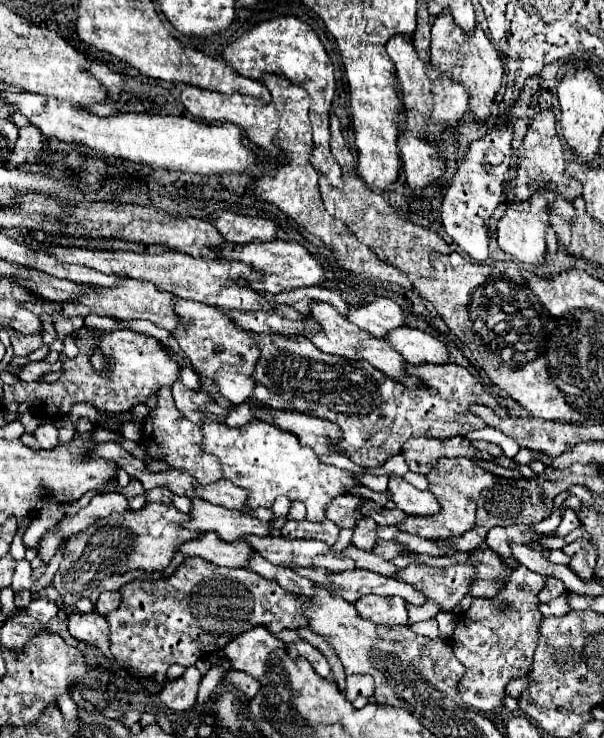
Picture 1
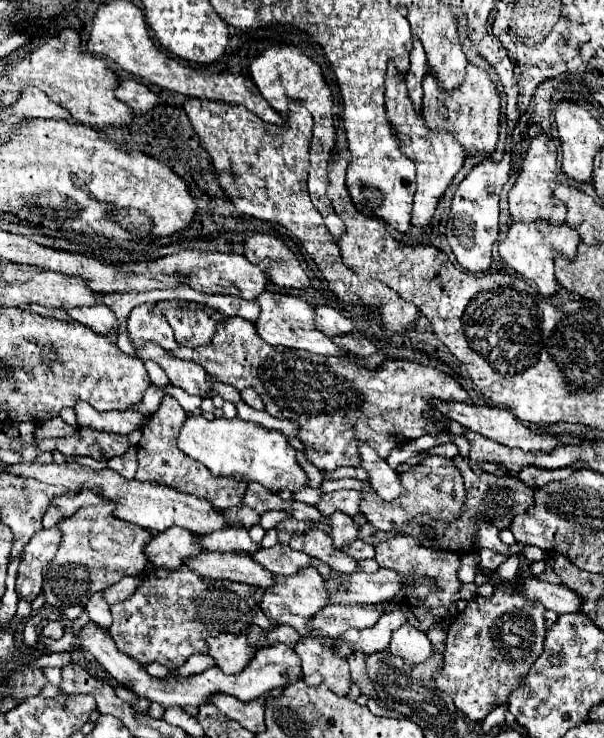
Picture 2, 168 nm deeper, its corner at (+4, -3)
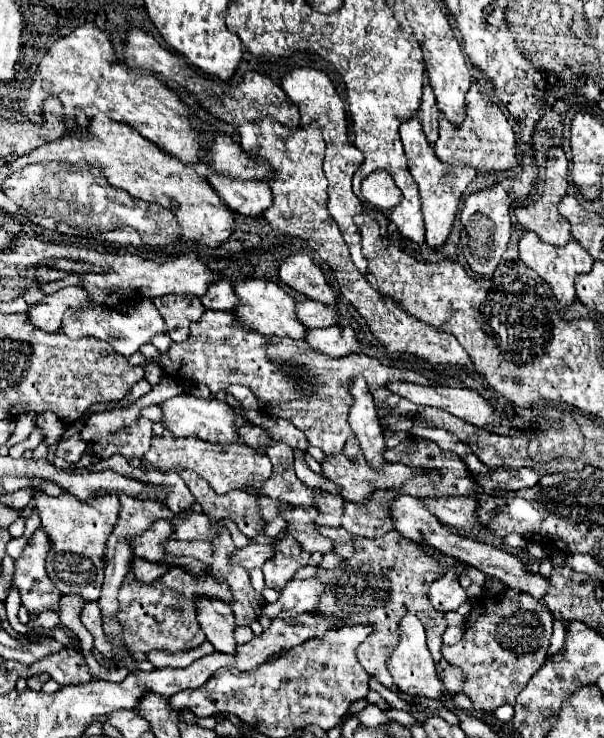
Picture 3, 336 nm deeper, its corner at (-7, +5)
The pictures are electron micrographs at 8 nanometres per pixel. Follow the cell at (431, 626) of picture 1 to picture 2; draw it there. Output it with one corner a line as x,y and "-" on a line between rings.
406,623
392,635
390,653
400,655
410,665
416,665
432,653
432,643
426,633
420,633
420,629

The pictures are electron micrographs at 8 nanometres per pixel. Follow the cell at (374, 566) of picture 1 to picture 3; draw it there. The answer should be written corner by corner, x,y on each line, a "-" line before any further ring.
293,507
293,509
285,509
283,519
287,521
285,529
295,537
295,541
301,545
301,549
313,553
329,553
333,549
331,541
325,539
323,535
317,533
315,529
315,515
317,511
313,507

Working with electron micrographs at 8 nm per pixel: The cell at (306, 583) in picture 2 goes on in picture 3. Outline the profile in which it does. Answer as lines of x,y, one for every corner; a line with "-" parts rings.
291,535
273,541
273,547
275,555
269,561
265,561
261,571
265,575
265,585
277,591
281,591
301,567
307,567
309,563
321,563
323,559
321,553
303,551

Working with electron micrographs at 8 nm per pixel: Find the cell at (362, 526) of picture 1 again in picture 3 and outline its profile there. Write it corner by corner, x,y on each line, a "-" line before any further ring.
317,491
313,497
313,507
317,509
317,525
325,527
339,527
341,525
341,515
343,515
343,497
339,493
327,493
327,491

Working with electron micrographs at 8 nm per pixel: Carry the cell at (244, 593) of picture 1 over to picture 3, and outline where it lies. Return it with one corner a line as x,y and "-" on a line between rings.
171,567
159,579
151,583
141,583
135,579
133,571
129,569
117,595
119,601
117,617
123,629
123,641
127,649
131,649
131,653
135,651
147,653
151,649
179,653
199,647
205,641
205,635
195,619
195,603
199,599
197,595
209,595
225,603
231,603
231,591
227,583
219,583
211,575
193,577
179,567

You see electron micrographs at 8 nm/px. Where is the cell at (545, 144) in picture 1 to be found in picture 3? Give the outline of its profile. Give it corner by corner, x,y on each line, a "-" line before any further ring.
553,147
549,151
549,157
547,157
547,179
543,181
541,189
539,189
539,197
535,197
535,201
527,201
525,207
517,207
515,209
515,217
517,221
527,229
527,231
533,231
539,235
539,239
555,245
555,247
561,247
561,245
567,245
571,241
571,231
569,231
569,223
567,219
559,213
559,203
561,199
567,195
567,187
569,187
569,181
567,181
567,157
565,157
565,151
561,147

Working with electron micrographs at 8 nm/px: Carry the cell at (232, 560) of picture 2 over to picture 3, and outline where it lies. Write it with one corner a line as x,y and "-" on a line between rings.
167,541
167,553
191,555
203,563
213,563
213,551
209,541

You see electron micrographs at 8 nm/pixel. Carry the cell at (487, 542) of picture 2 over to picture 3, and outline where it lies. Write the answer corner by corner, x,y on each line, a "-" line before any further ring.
433,497
421,499
427,509
439,517
441,523
457,529
459,533
479,533
483,527
475,519
477,501
473,497

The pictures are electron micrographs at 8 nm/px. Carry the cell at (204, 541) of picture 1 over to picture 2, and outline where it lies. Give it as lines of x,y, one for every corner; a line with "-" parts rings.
170,527
154,535
144,551
150,563
168,569
180,569
184,561
204,553
202,545
198,543
198,535
180,527

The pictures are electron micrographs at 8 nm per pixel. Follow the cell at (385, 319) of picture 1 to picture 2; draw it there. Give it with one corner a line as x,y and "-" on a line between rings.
316,307
316,327
330,337
344,337
356,331
358,323
354,319
344,317
340,311
332,307

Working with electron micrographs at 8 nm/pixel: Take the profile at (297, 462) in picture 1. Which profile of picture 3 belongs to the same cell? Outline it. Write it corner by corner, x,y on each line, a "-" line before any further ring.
177,395
177,397
171,397
167,401
163,401
161,405
161,423
175,435
175,437
189,437
189,435
195,435
203,441
213,441
213,443
219,443
219,445
229,445
233,441
243,441
245,445
265,453
265,445
267,443
273,443
267,433
263,429
259,429
257,425
249,423
249,421
243,421
237,413
233,413
233,409
219,401
219,399
199,399
199,397
193,397
193,395

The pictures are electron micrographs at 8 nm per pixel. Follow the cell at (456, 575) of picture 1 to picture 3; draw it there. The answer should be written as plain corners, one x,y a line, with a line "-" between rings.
311,577
311,579
305,579
305,581
289,581
283,587
279,599
275,603
267,603
261,609
261,615
257,619
261,619
261,617
267,617
267,619
271,619
271,617
297,617
301,613
313,611
319,605
319,597
321,597
323,591
325,591
325,585
317,577

